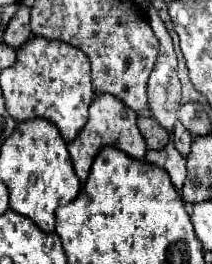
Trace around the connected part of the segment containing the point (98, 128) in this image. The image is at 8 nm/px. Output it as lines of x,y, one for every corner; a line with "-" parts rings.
96,95
96,99
90,105
88,123
78,133
78,137
72,143
68,143
72,165
74,165
74,171
76,171
78,179
80,179
80,183
86,181
88,169
90,169
96,153
100,151
100,147
114,145
120,151
124,151
126,155
130,155
132,159
140,159
140,161
144,159
148,147
146,147
146,141
144,141
140,129
136,127
136,117
138,115
130,107
126,107
118,97
114,97
114,95

